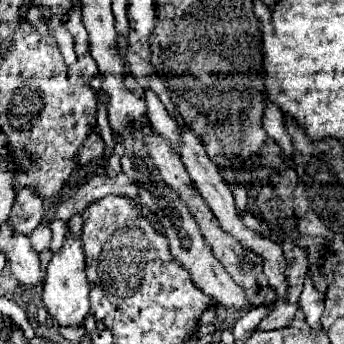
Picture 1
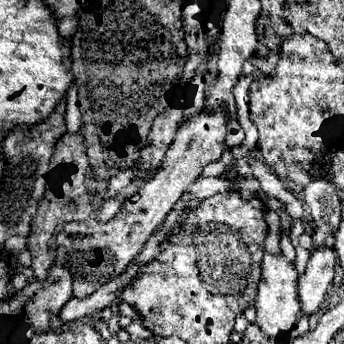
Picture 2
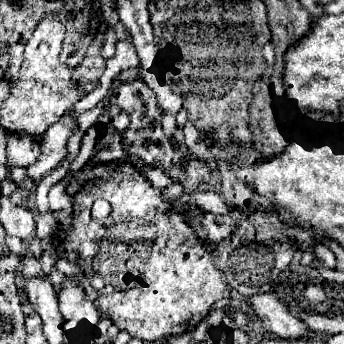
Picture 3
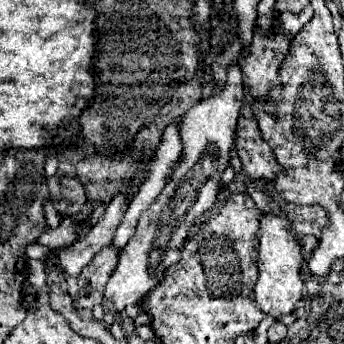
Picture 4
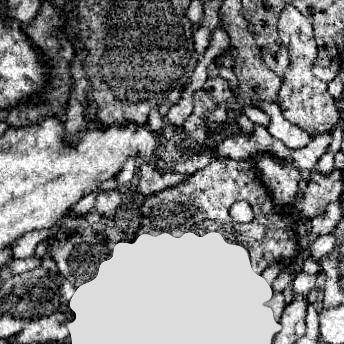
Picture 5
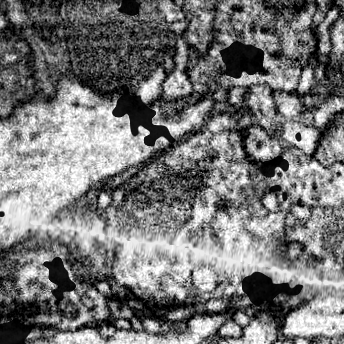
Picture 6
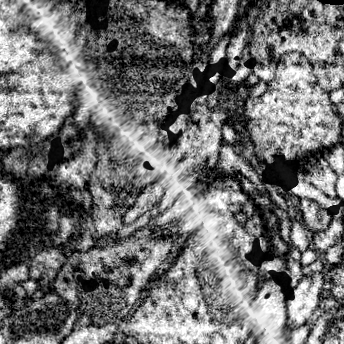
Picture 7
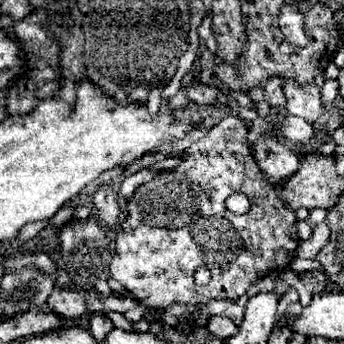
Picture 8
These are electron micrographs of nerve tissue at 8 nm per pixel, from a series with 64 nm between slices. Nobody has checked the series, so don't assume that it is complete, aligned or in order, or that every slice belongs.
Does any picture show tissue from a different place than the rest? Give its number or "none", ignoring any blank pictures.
none

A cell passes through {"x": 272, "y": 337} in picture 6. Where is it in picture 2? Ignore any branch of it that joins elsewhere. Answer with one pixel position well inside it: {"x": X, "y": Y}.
{"x": 277, "y": 311}

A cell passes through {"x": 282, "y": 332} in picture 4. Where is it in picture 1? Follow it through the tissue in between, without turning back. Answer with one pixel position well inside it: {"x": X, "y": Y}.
{"x": 76, "y": 334}

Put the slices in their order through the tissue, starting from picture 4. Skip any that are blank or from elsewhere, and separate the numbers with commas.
4, 1, 2, 7, 3, 5, 8, 6

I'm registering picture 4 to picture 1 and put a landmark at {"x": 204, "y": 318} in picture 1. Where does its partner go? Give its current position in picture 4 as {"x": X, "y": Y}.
{"x": 139, "y": 318}

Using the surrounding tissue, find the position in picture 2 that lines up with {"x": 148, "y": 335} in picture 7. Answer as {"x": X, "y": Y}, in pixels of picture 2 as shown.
{"x": 138, "y": 296}

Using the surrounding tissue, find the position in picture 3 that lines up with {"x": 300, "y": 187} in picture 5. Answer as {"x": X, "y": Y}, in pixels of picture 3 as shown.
{"x": 43, "y": 187}

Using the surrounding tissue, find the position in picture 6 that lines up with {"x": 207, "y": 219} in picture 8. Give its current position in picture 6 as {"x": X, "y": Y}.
{"x": 194, "y": 222}

